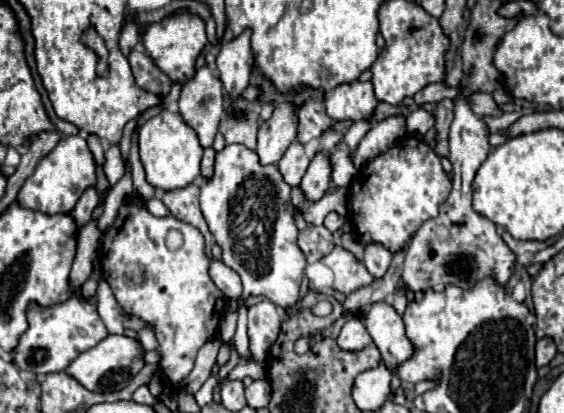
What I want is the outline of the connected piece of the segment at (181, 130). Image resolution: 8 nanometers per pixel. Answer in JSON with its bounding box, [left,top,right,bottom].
[140,108,202,192]

